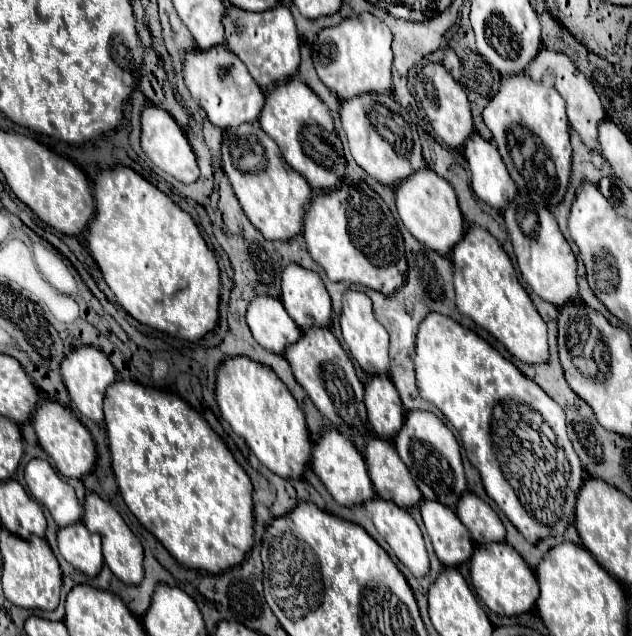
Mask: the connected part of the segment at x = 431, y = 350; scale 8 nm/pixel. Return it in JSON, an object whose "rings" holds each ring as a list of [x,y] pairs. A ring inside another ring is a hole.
{"rings":[[[429,313],[421,321],[413,365],[419,393],[457,429],[469,461],[481,473],[487,495],[499,505],[507,519],[529,543],[537,543],[537,539],[549,535],[561,535],[571,521],[577,491],[583,483],[583,467],[567,437],[563,409],[485,339],[439,313]]]}

